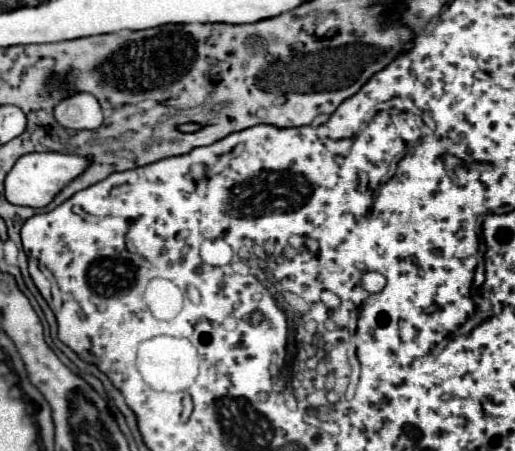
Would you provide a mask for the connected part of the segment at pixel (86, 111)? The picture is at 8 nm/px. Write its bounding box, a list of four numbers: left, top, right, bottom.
[55,93,103,129]

